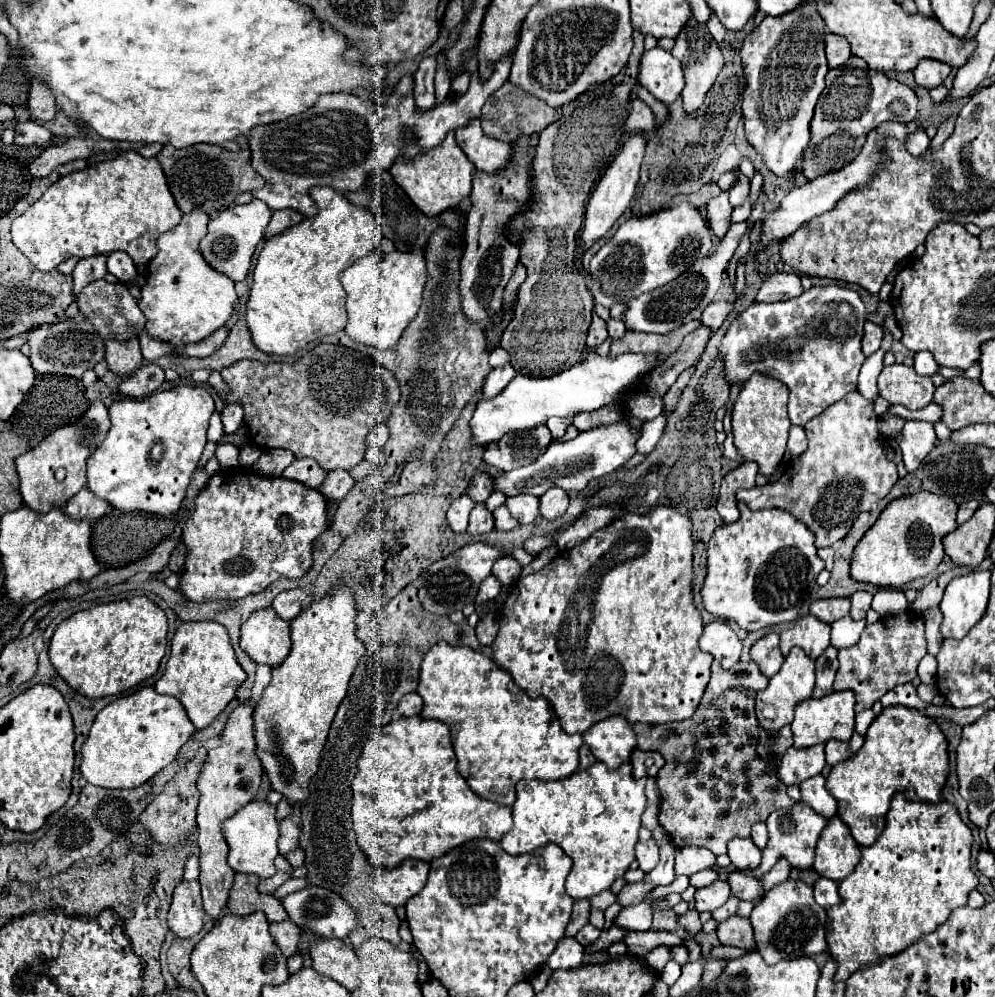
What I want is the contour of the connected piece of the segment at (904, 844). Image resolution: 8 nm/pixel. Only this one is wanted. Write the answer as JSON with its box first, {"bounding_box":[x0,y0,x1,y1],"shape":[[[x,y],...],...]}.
{"bounding_box":[825,793,979,981],"shape":[[[897,793],[887,813],[885,831],[873,845],[861,847],[861,861],[857,863],[853,873],[839,883],[843,905],[827,911],[825,935],[829,953],[839,963],[835,981],[847,981],[847,977],[859,967],[875,963],[883,955],[895,955],[907,949],[923,935],[933,933],[953,909],[967,905],[969,891],[973,891],[979,883],[977,875],[971,869],[971,845],[971,829],[961,821],[959,811],[949,801],[909,801],[905,793]]]}

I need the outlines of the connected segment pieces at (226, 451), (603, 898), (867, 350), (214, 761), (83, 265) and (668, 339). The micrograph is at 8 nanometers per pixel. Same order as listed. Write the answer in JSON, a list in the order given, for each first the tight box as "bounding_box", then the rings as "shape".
[{"bounding_box":[215,445,239,469],"shape":[[[217,445],[215,457],[217,457],[221,469],[231,469],[231,467],[237,467],[239,449],[235,445]]]},{"bounding_box":[589,891,617,911],"shape":[[[607,891],[607,893],[599,893],[599,895],[595,895],[595,897],[589,899],[591,907],[601,909],[601,911],[605,911],[605,909],[607,909],[609,905],[613,905],[615,901],[617,901],[617,895],[613,895],[611,891]]]},{"bounding_box":[863,321,883,355],"shape":[[[867,321],[865,323],[865,333],[863,333],[863,353],[865,355],[871,355],[875,353],[879,347],[881,347],[881,339],[883,339],[883,327],[873,323],[873,321]]]},{"bounding_box":[197,699,263,919],"shape":[[[247,699],[245,703],[237,705],[227,719],[227,725],[221,731],[221,745],[209,749],[201,775],[197,779],[197,789],[201,793],[199,807],[197,807],[197,845],[201,849],[199,857],[199,883],[203,891],[203,907],[205,913],[213,919],[219,917],[219,911],[229,899],[229,889],[235,877],[235,871],[227,865],[229,845],[223,835],[223,821],[235,813],[235,809],[247,805],[255,799],[255,793],[261,783],[263,767],[259,757],[255,755],[255,733],[253,733],[253,709],[255,701]]]},{"bounding_box":[73,255,107,295],"shape":[[[93,255],[93,257],[81,259],[81,261],[77,263],[75,271],[73,271],[73,283],[75,283],[73,291],[75,291],[75,295],[79,295],[79,291],[81,291],[87,283],[91,283],[91,281],[95,281],[95,279],[103,279],[105,269],[107,269],[105,265],[107,265],[107,257],[105,257],[105,255]]]},{"bounding_box":[611,321,701,365],"shape":[[[691,321],[685,325],[679,325],[677,329],[673,329],[671,333],[665,335],[657,335],[657,333],[635,333],[635,331],[625,331],[623,337],[613,339],[611,343],[611,357],[617,357],[621,353],[641,353],[641,355],[657,355],[659,357],[659,365],[665,363],[673,353],[677,353],[681,341],[685,335],[689,335],[691,331],[699,329],[701,321]]]}]

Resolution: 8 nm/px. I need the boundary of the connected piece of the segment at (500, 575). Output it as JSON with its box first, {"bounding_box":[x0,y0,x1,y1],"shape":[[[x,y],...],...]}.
{"bounding_box":[493,555,521,585],"shape":[[[503,555],[495,561],[493,565],[493,575],[503,583],[503,585],[511,585],[515,579],[519,579],[521,573],[521,565],[511,557],[511,555]]]}

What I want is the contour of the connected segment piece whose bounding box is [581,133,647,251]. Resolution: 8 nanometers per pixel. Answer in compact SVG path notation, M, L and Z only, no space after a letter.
M643 133L631 135L623 143L621 151L617 153L617 157L609 165L609 169L605 171L603 179L597 183L595 191L591 193L589 203L587 203L587 213L585 213L583 235L581 235L581 249L583 251L591 249L591 245L597 239L601 239L615 225L615 221L623 215L623 211L629 207L629 203L631 203L631 199L635 195L637 181L639 181L639 169L641 169L641 161L643 161L643 155L645 155L645 147L647 147L647 139L645 139Z

